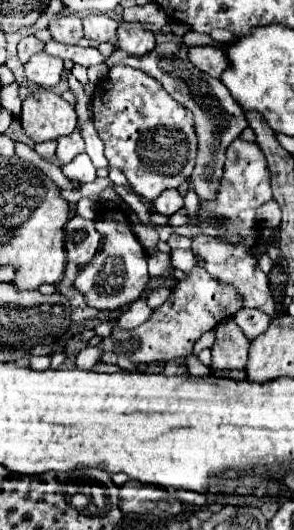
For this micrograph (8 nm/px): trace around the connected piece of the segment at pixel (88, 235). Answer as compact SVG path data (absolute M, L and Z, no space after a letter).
M74 216L64 228L64 248L70 262L84 266L88 264L100 246L100 234L94 228L92 220Z

